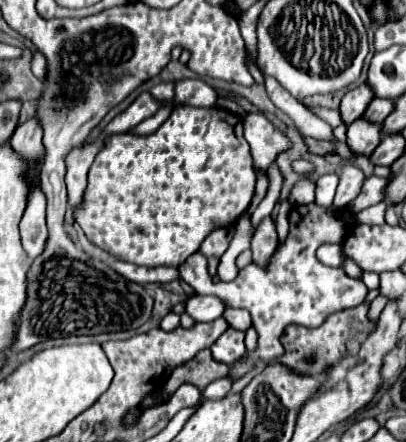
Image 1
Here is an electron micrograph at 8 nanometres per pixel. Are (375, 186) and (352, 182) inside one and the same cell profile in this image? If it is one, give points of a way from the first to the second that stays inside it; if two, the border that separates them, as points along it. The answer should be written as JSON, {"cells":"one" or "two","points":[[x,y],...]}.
{"cells":"two","points":[[348,209],[349,204],[351,204],[352,201],[355,201],[356,197],[360,194],[360,191],[363,189],[364,183],[367,181],[367,178]]}

